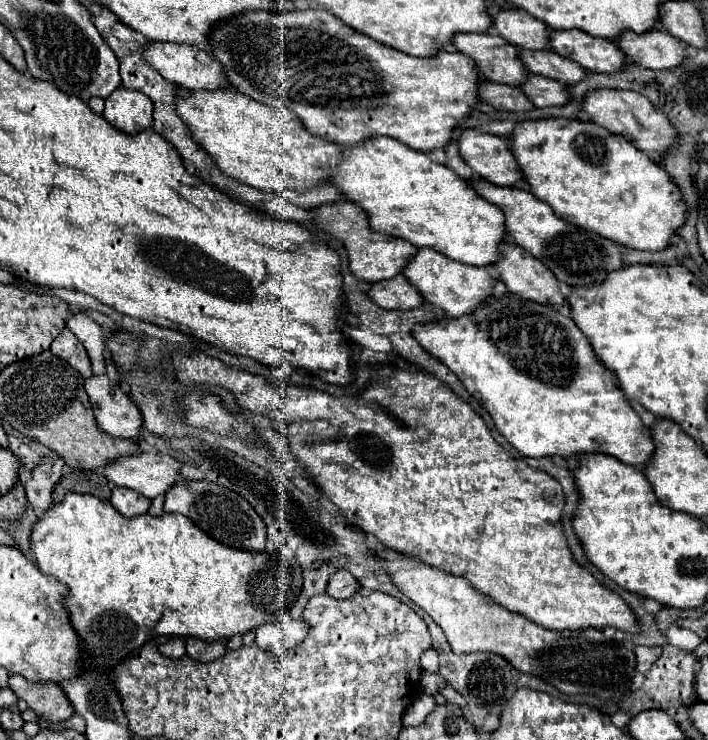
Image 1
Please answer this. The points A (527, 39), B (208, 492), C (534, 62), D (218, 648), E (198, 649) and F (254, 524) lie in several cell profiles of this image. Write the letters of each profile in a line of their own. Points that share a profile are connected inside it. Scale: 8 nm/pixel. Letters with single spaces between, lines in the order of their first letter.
A
B F
C
D E

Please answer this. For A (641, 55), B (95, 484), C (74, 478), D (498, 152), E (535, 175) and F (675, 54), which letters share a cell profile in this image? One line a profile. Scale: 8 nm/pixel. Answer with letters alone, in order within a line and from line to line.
A F
B C
D
E

